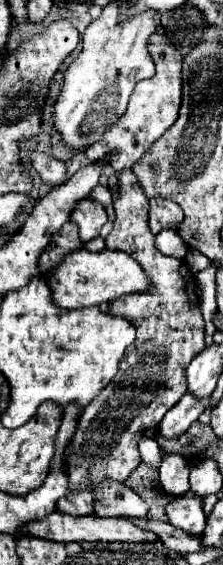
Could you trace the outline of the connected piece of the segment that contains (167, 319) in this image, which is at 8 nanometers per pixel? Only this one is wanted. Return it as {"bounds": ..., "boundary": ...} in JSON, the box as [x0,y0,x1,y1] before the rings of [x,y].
{"bounds":[63,170,205,492],"boundary":[[[125,170],[125,172],[119,174],[119,192],[113,196],[113,202],[115,202],[117,218],[115,218],[113,230],[105,238],[105,248],[107,250],[121,250],[121,252],[127,252],[129,256],[133,256],[139,262],[139,266],[145,270],[145,274],[149,276],[151,286],[149,286],[147,292],[127,294],[127,296],[121,296],[119,300],[111,302],[109,314],[129,320],[137,328],[137,340],[133,342],[133,346],[129,346],[129,352],[121,360],[119,372],[115,374],[113,382],[105,390],[101,390],[101,394],[79,416],[75,436],[69,442],[69,446],[65,450],[65,458],[63,458],[65,472],[67,472],[67,478],[69,478],[69,492],[85,490],[85,488],[89,488],[97,482],[107,480],[107,478],[115,480],[115,482],[125,482],[127,480],[127,476],[141,462],[141,456],[139,456],[139,450],[137,450],[139,438],[143,436],[145,430],[157,428],[157,424],[161,422],[165,412],[181,400],[181,396],[187,390],[187,386],[185,386],[185,368],[205,348],[205,342],[203,342],[205,324],[203,324],[203,314],[197,306],[195,276],[191,274],[189,266],[183,260],[165,256],[153,246],[155,236],[151,234],[151,230],[147,226],[149,198],[145,196],[143,188],[139,186],[133,170]]]}

